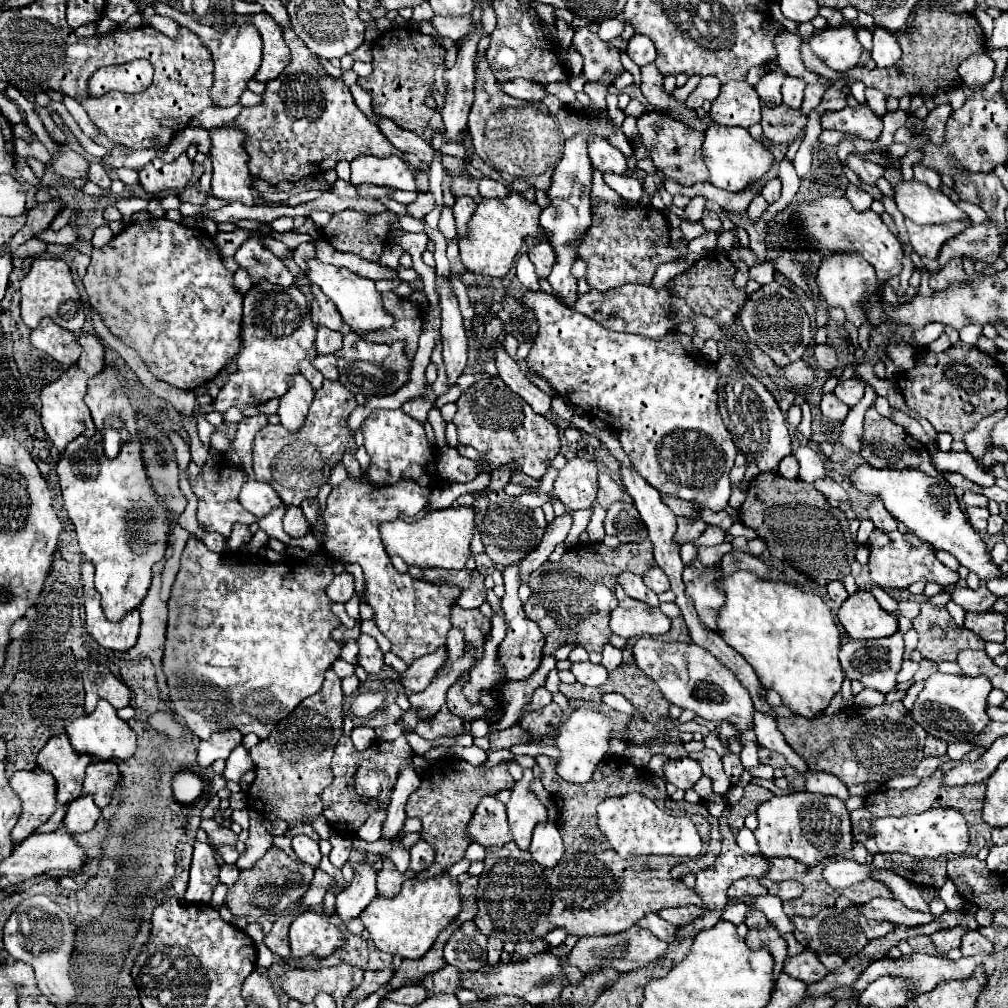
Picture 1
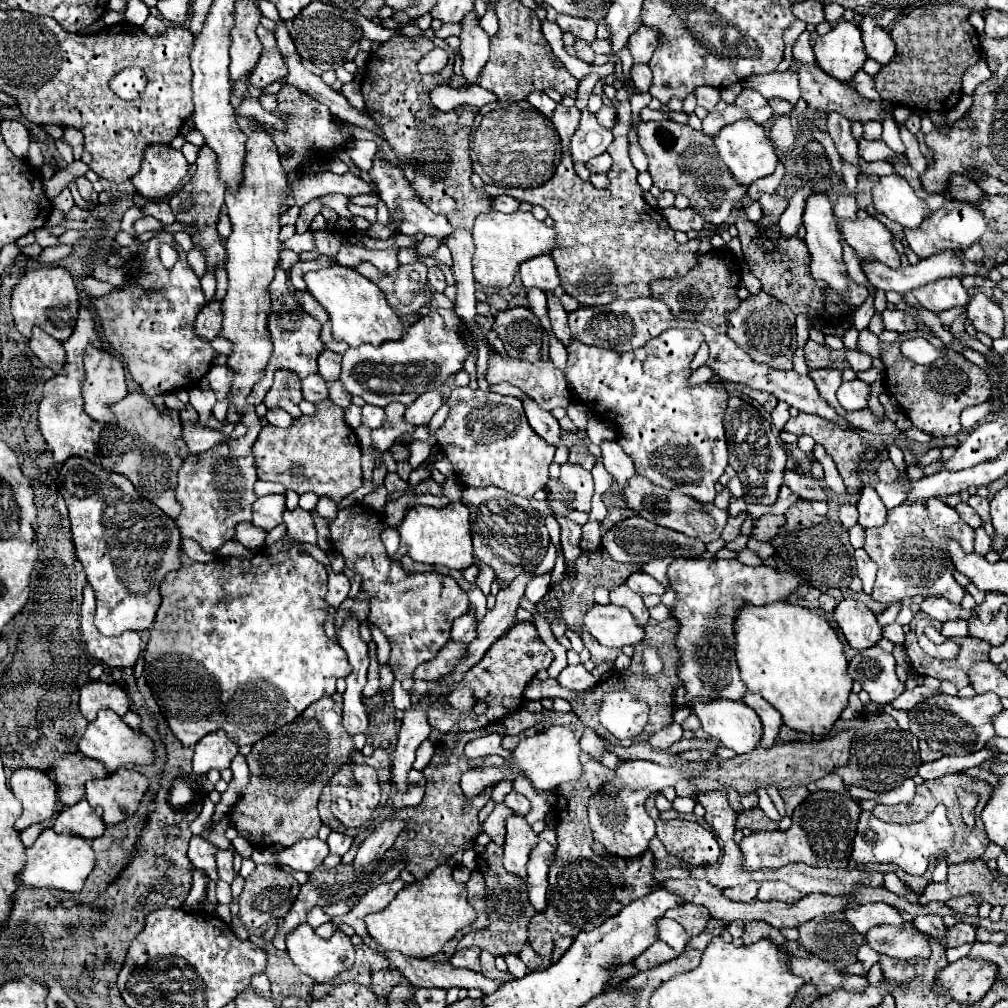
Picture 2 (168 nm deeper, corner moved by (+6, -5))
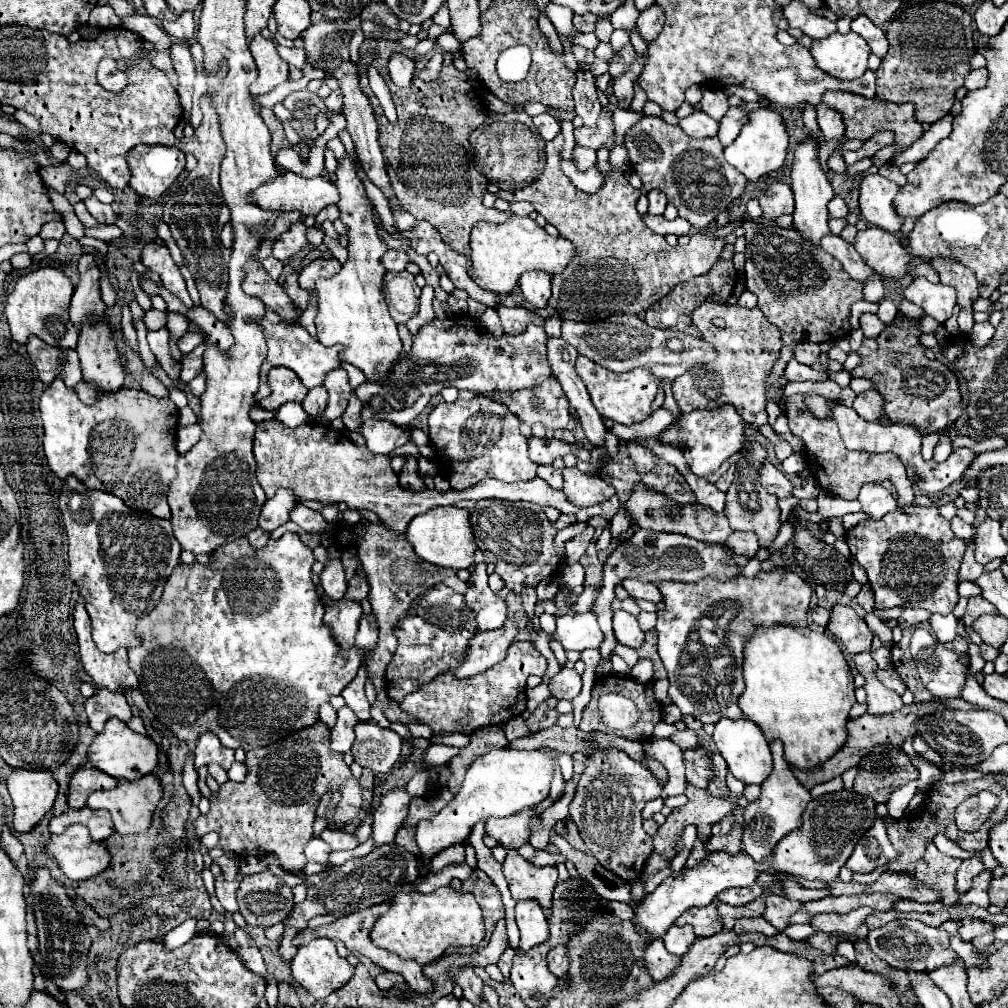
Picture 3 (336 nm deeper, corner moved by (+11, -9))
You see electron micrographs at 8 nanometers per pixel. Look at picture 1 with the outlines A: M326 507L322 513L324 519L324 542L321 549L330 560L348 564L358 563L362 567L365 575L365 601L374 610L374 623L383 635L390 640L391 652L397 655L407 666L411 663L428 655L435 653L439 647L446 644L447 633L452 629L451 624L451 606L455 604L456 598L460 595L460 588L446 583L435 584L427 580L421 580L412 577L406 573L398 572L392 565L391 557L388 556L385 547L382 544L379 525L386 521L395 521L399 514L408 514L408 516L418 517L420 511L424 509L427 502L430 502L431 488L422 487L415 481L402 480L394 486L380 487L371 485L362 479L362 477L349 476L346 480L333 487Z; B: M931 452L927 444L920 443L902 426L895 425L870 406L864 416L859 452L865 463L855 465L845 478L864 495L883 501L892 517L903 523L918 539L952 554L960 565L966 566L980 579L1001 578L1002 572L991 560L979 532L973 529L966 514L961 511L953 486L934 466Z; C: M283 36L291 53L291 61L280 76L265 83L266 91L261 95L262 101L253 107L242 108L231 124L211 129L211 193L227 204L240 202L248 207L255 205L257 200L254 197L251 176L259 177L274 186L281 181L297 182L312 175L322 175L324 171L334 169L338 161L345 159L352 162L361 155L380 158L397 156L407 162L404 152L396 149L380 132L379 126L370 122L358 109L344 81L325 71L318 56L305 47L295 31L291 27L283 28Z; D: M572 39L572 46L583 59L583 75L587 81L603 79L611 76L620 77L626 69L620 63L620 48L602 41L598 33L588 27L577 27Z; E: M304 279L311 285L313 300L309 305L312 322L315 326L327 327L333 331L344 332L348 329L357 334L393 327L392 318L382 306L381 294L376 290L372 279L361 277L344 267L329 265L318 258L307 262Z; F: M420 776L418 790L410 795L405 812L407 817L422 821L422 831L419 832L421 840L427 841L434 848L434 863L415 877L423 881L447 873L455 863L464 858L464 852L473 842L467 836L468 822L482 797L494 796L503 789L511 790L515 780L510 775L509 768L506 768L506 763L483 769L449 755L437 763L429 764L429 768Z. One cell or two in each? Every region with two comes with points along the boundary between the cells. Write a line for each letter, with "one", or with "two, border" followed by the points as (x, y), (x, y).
A: one
B: two, border (865, 462), (877, 468), (911, 467), (923, 470), (931, 476), (940, 476)
C: two, border (231, 124), (233, 128), (243, 132), (242, 145), (248, 158), (248, 170), (251, 175)
D: one
E: two, border (311, 285), (315, 285), (335, 306), (346, 328)
F: one

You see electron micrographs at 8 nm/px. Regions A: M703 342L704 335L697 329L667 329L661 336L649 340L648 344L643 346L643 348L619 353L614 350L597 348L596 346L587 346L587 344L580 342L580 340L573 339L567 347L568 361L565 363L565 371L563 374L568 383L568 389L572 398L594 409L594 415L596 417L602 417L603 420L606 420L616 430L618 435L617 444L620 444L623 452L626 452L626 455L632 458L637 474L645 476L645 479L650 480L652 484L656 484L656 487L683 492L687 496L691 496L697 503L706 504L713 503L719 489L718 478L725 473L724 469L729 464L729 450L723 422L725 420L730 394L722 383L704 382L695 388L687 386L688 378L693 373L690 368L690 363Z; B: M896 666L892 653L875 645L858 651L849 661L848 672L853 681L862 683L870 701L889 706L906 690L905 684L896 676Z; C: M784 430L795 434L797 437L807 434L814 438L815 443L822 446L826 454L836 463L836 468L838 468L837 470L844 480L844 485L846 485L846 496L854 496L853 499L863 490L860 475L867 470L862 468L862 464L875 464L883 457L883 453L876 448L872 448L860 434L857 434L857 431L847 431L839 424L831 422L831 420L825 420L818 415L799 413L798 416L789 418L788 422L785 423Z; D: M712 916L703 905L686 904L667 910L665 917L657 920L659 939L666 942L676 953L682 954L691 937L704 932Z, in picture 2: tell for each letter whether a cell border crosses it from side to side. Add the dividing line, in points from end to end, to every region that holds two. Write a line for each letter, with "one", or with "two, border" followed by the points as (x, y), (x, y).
A: one
B: one
C: one
D: two, border (664, 917), (675, 919), (690, 937)

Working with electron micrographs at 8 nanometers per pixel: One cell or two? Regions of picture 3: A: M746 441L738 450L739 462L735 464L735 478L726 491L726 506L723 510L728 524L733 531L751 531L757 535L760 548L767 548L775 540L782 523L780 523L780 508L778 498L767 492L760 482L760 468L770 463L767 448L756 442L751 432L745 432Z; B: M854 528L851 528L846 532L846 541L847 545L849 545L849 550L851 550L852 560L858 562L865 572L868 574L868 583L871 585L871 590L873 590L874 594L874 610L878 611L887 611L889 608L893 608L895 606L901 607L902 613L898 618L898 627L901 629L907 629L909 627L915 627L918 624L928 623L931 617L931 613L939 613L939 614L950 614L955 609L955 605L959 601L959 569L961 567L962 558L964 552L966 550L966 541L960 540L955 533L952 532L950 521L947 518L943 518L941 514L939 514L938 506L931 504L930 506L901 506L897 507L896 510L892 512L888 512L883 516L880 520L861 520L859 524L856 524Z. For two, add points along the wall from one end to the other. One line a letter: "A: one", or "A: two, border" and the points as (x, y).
A: one
B: two, border (903, 609), (905, 607), (922, 607), (930, 613)

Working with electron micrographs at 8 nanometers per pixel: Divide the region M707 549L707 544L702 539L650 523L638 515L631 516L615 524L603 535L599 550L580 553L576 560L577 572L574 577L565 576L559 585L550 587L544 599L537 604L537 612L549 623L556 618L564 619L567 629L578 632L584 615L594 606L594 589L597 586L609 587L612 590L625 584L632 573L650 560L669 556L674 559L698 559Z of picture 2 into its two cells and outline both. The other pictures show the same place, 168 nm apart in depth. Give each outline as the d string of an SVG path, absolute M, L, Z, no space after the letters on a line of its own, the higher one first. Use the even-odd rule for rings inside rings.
M638 515L615 524L601 538L601 547L604 547L605 552L608 552L615 562L629 563L629 565L645 565L650 560L669 556L674 559L698 559L708 549L702 539L686 536L676 530L650 523L649 520L644 520Z
M600 547L599 550L581 552L576 560L576 568L574 577L565 576L559 585L550 587L544 599L537 604L537 612L549 623L556 618L564 619L567 629L578 632L584 615L594 606L594 589L602 586L612 590L614 587L625 584L627 578L638 571L641 565L615 562L608 552L605 552L604 547Z

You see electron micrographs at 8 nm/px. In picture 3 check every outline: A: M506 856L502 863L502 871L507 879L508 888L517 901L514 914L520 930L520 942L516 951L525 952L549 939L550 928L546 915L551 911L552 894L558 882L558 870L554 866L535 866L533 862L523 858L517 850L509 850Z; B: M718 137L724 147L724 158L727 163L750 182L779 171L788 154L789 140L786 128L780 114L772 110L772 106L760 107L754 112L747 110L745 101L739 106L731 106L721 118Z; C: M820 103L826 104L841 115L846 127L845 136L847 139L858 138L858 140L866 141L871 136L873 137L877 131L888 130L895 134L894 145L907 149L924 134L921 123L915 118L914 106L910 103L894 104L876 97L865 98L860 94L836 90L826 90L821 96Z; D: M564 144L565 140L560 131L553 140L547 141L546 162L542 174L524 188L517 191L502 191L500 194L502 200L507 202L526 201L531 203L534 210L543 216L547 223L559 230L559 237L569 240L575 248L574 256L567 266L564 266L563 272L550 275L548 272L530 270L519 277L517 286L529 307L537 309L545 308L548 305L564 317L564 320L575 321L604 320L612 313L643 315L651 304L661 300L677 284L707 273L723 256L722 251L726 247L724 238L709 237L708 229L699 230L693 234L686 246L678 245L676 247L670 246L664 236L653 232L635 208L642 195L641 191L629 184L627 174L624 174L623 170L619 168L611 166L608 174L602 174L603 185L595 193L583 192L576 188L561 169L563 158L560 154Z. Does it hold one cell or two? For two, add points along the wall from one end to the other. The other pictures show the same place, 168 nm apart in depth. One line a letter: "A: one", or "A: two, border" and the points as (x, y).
A: two, border (517, 901), (519, 899), (535, 899), (545, 915)
B: two, border (752, 112), (749, 115), (749, 121), (740, 128), (734, 139), (724, 147)
C: one
D: two, border (552, 275), (550, 279), (551, 294), (547, 300), (548, 304)

